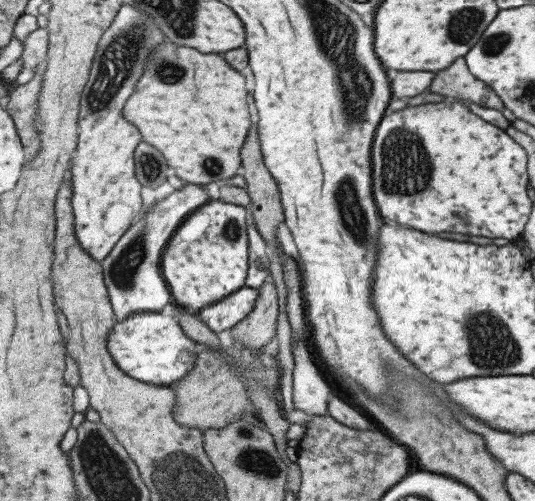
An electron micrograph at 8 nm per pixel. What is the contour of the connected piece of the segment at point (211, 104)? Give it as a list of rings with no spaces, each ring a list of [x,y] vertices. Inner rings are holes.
[[[161,43],[149,55],[149,63],[145,63],[145,71],[122,114],[140,131],[143,142],[153,147],[157,145],[167,163],[175,167],[179,179],[189,184],[207,185],[240,173],[240,151],[251,127],[251,113],[247,105],[245,77],[231,67],[222,54],[204,54],[191,47]]]

